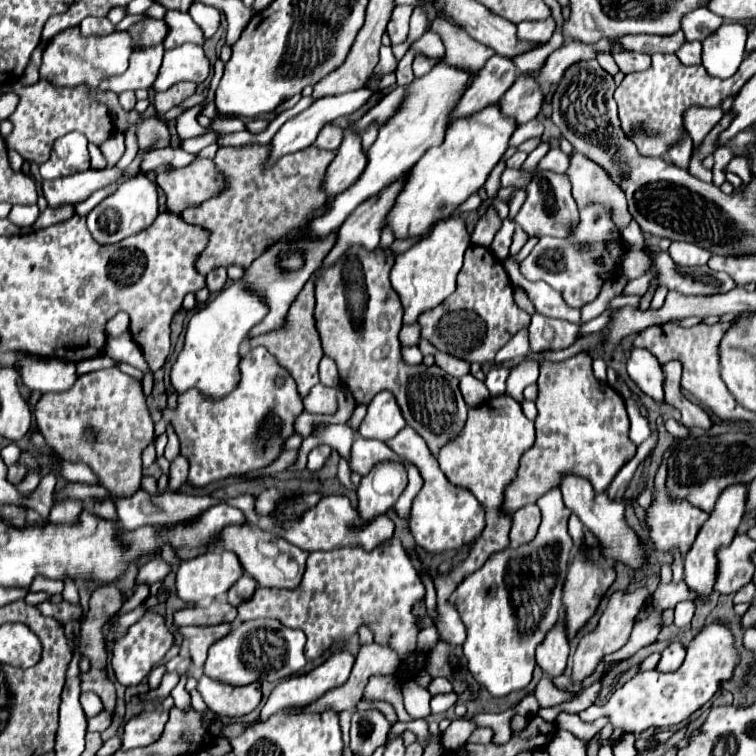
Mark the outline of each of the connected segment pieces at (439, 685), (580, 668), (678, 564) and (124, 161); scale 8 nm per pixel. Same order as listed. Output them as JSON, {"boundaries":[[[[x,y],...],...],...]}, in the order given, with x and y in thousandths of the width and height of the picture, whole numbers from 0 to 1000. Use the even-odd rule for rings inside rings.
{"boundaries":[[[[573,897],[573,899],[567,902],[565,913],[567,913],[567,918],[570,918],[570,921],[575,921],[575,918],[597,915],[597,913],[599,913],[599,907],[597,907],[597,902],[594,902],[591,897]]],[[[843,775],[837,783],[824,783],[824,780],[819,780],[819,783],[811,783],[811,786],[806,788],[803,804],[800,804],[798,812],[795,812],[790,831],[782,833],[782,836],[776,836],[776,839],[769,844],[769,849],[766,849],[761,865],[758,865],[755,905],[753,905],[750,910],[745,910],[745,913],[755,915],[755,918],[763,918],[763,915],[769,913],[771,899],[787,889],[787,884],[790,884],[790,878],[795,876],[795,870],[803,868],[803,865],[816,862],[819,857],[824,857],[824,854],[829,852],[829,847],[832,847],[832,841],[835,841],[835,833],[837,833],[837,825],[840,825],[840,817],[843,817],[843,812],[845,812],[848,802],[858,794],[858,788],[861,788],[861,783],[858,783],[853,775]]],[[[890,725],[892,743],[888,749],[889,765],[892,770],[898,770],[905,763],[905,743],[897,726]]],[[[176,168],[165,177],[167,200],[163,208],[157,212],[157,214],[152,220],[159,225],[165,225],[169,221],[169,218],[180,208],[180,204],[184,198],[180,185],[180,172],[181,169]]]]}

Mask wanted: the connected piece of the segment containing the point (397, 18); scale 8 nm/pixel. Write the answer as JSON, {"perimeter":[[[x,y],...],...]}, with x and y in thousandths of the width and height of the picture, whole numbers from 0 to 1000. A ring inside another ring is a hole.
{"perimeter":[[[522,8],[515,34],[512,34],[512,45],[517,50],[517,58],[530,58],[538,50],[541,42],[541,24],[544,24],[546,8]]]}

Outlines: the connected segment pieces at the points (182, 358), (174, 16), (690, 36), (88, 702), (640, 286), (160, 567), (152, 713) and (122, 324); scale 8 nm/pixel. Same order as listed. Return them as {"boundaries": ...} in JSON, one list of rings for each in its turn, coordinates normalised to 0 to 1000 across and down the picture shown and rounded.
{"boundaries":[[[[306,376],[284,392],[274,407],[258,413],[250,423],[245,458],[237,466],[234,479],[226,487],[226,508],[239,521],[250,513],[261,513],[274,524],[295,526],[316,505],[316,458],[327,447],[329,437],[345,426],[353,415],[353,405],[340,389],[327,386],[319,376]]],[[[221,13],[216,26],[221,32],[221,48],[216,53],[216,61],[221,66],[229,61],[239,61],[245,56],[269,58],[269,42],[250,19],[242,19],[237,13]]],[[[922,11],[914,19],[906,19],[901,24],[901,40],[903,40],[909,56],[917,56],[917,53],[930,56],[954,32],[956,32],[956,24],[948,24],[946,19],[938,19],[938,13],[933,13],[933,11]]],[[[110,915],[107,923],[104,923],[104,929],[107,929],[107,937],[110,937],[110,942],[112,942],[115,950],[123,950],[136,937],[136,929],[134,929],[134,923],[126,915]]],[[[856,358],[843,370],[835,370],[827,381],[827,389],[843,389],[843,392],[851,392],[858,384],[861,378],[860,372],[866,365],[866,361],[862,358]]],[[[213,733],[202,735],[200,741],[194,741],[187,751],[184,751],[184,759],[181,759],[181,772],[187,770],[194,770],[194,772],[202,772],[208,767],[216,767],[224,757],[226,757],[226,746],[221,746]]],[[[189,939],[187,944],[176,947],[165,958],[163,971],[163,992],[173,989],[189,989],[208,981],[216,971],[216,963],[221,958],[224,942],[221,939]]],[[[156,413],[147,423],[140,429],[140,442],[144,444],[155,444],[155,442],[163,442],[163,439],[172,439],[172,422],[168,414]]]]}

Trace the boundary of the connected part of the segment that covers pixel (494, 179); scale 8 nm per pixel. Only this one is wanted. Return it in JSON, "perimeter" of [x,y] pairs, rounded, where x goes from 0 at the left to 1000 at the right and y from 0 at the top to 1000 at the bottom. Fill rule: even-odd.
{"perimeter":[[[660,213],[660,216],[652,222],[649,230],[644,235],[640,250],[643,251],[647,263],[653,265],[656,262],[657,253],[661,249],[661,233],[669,222],[668,213]]]}

